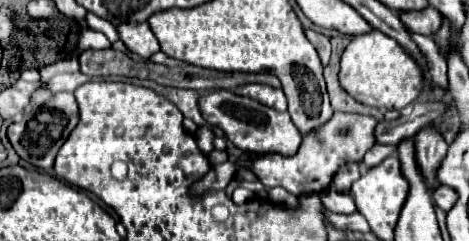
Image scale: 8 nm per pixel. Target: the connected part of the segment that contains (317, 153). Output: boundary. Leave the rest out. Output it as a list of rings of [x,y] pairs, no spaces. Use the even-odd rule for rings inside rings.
[[[337,112],[325,126],[321,126],[321,130],[317,130],[317,134],[303,136],[301,150],[293,158],[285,158],[281,154],[265,154],[252,162],[250,168],[267,190],[281,186],[293,196],[323,192],[333,180],[333,174],[337,172],[337,166],[341,166],[341,162],[349,162],[349,160],[359,162],[363,154],[375,144],[373,138],[375,124],[377,120],[371,116]]]

